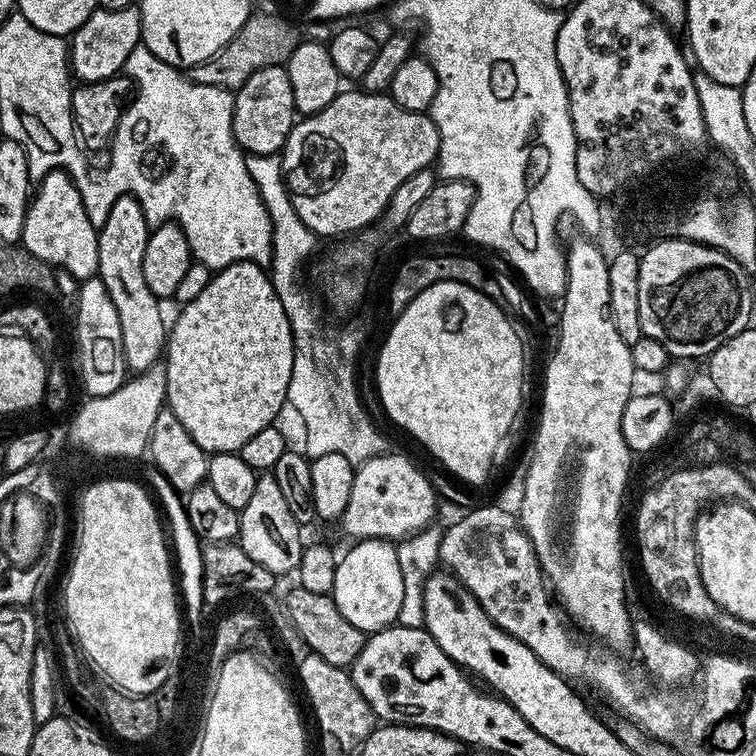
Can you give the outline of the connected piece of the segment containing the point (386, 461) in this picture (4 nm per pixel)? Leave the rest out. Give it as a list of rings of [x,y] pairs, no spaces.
[[[385,452],[356,468],[350,501],[340,526],[351,539],[390,539],[394,542],[429,527],[437,517],[438,497],[421,470],[400,454]]]

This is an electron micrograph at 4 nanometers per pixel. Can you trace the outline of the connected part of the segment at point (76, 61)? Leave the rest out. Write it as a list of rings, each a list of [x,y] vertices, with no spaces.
[[[138,6],[110,11],[98,8],[71,37],[71,71],[75,77],[79,77],[77,79],[81,83],[96,84],[98,81],[109,80],[124,70],[130,54],[141,42],[141,14]]]

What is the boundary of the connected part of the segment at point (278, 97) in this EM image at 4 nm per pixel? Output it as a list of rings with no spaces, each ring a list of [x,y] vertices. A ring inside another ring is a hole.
[[[275,64],[250,74],[244,85],[235,89],[234,95],[236,101],[232,129],[236,143],[245,153],[254,156],[277,155],[287,142],[292,128],[298,123],[294,90],[290,87],[287,67]]]

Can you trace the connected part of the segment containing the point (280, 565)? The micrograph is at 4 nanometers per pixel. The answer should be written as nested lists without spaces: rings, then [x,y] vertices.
[[[270,472],[261,473],[256,479],[253,497],[240,510],[240,547],[254,559],[254,562],[258,562],[276,575],[283,575],[299,569],[304,549],[300,532],[302,526],[291,513],[277,479]]]

